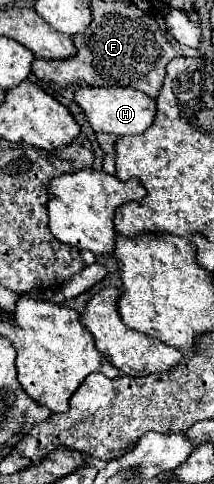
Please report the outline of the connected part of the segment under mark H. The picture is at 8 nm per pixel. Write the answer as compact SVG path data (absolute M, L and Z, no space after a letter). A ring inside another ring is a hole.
M79 87L75 93L75 103L85 111L93 131L113 133L113 135L139 135L149 123L153 123L157 105L149 95L133 87Z

